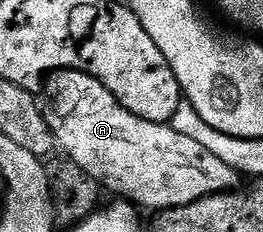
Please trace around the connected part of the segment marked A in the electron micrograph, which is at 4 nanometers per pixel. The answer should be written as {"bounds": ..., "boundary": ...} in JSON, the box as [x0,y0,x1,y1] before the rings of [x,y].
{"bounds":[45,70,241,212],"boundary":[[[53,70],[45,79],[46,90],[47,98],[51,101],[51,107],[46,107],[45,117],[49,128],[55,134],[58,149],[70,161],[75,162],[77,168],[84,170],[94,182],[99,183],[104,191],[112,190],[115,196],[134,204],[136,207],[142,208],[142,206],[148,206],[151,212],[158,212],[168,210],[174,206],[193,204],[197,200],[208,198],[211,194],[221,194],[229,190],[234,190],[238,183],[235,181],[240,181],[241,175],[239,171],[229,168],[229,164],[225,164],[225,160],[217,160],[217,156],[213,156],[213,152],[209,152],[209,148],[204,148],[203,145],[197,144],[197,140],[189,140],[189,136],[181,136],[181,132],[177,132],[169,124],[150,122],[149,120],[141,120],[141,116],[133,116],[133,112],[121,108],[121,104],[109,92],[109,88],[105,88],[105,84],[101,84],[101,80],[97,80],[85,72],[81,72],[80,70]]]}

